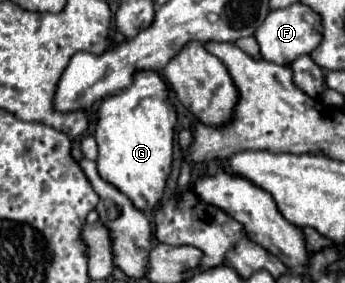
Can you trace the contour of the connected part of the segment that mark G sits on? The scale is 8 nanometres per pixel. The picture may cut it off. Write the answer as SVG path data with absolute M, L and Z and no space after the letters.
M137 70L129 88L103 98L97 110L95 140L99 144L97 170L103 180L119 188L139 210L155 208L163 196L173 162L177 112L167 100L167 84L155 70Z

